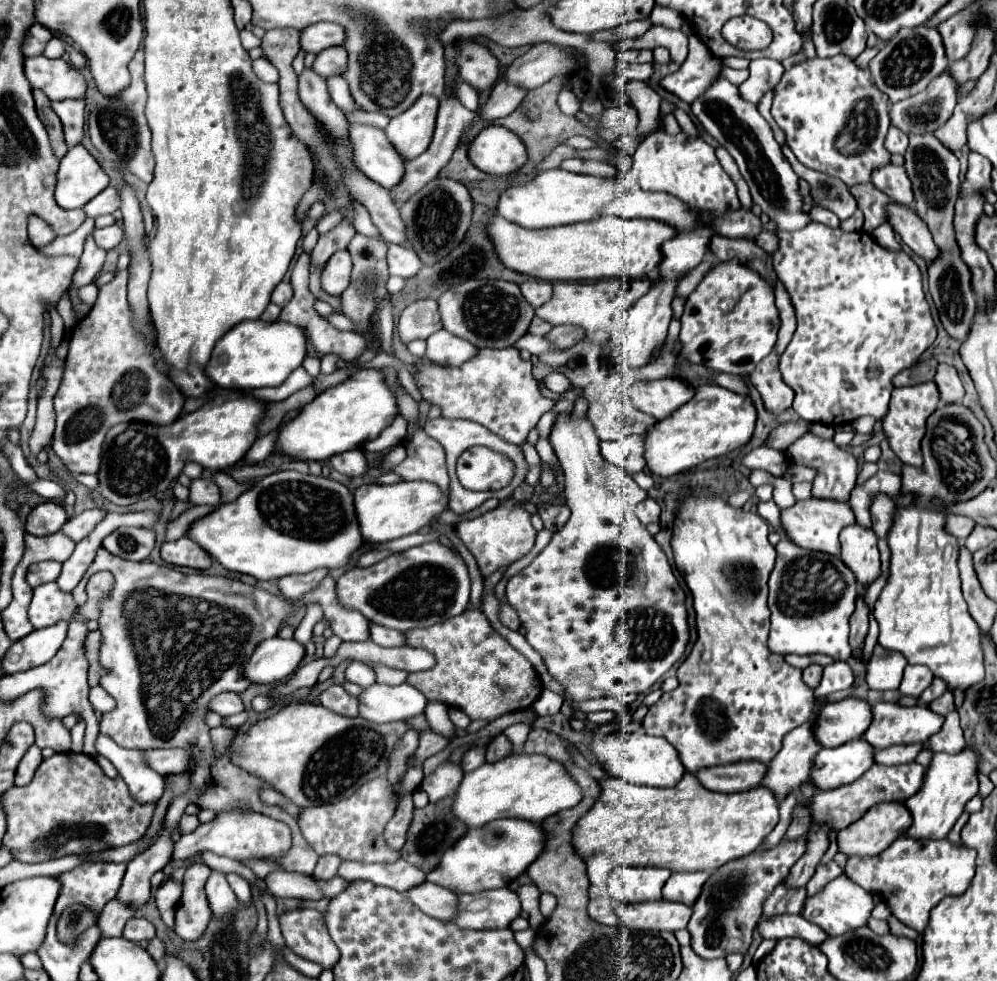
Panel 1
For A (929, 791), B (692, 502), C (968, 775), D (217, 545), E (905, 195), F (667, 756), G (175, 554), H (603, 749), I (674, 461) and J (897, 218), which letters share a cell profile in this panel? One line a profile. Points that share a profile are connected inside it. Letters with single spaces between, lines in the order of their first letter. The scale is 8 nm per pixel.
A C
B
D
E
F H
G
I
J

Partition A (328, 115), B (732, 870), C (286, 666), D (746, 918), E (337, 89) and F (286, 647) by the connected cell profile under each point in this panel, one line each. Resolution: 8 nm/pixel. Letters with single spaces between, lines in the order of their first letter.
A
B D
C F
E

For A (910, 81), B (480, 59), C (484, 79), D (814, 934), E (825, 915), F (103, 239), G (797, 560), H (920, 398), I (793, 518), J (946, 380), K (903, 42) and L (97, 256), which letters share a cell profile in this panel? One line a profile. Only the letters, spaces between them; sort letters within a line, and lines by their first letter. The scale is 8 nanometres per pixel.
A K
B C
D
E
F
G
H
I
J
L

